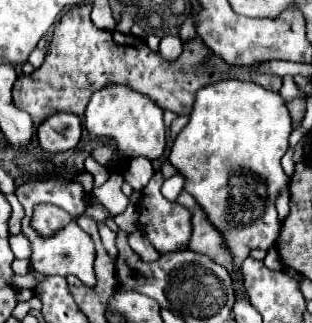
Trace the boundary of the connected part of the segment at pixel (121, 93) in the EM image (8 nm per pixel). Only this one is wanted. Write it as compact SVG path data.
M109 84L107 88L101 88L97 90L89 104L87 104L87 110L83 114L85 118L85 128L87 132L93 136L93 138L111 138L115 142L113 148L97 148L93 152L93 158L99 162L99 164L107 164L111 154L113 152L119 152L127 158L133 158L133 156L145 156L149 160L155 160L159 158L163 152L165 152L165 124L163 124L163 110L159 110L157 104L153 104L147 96L143 94L135 94L129 90L129 88L123 88L123 86L113 86Z

